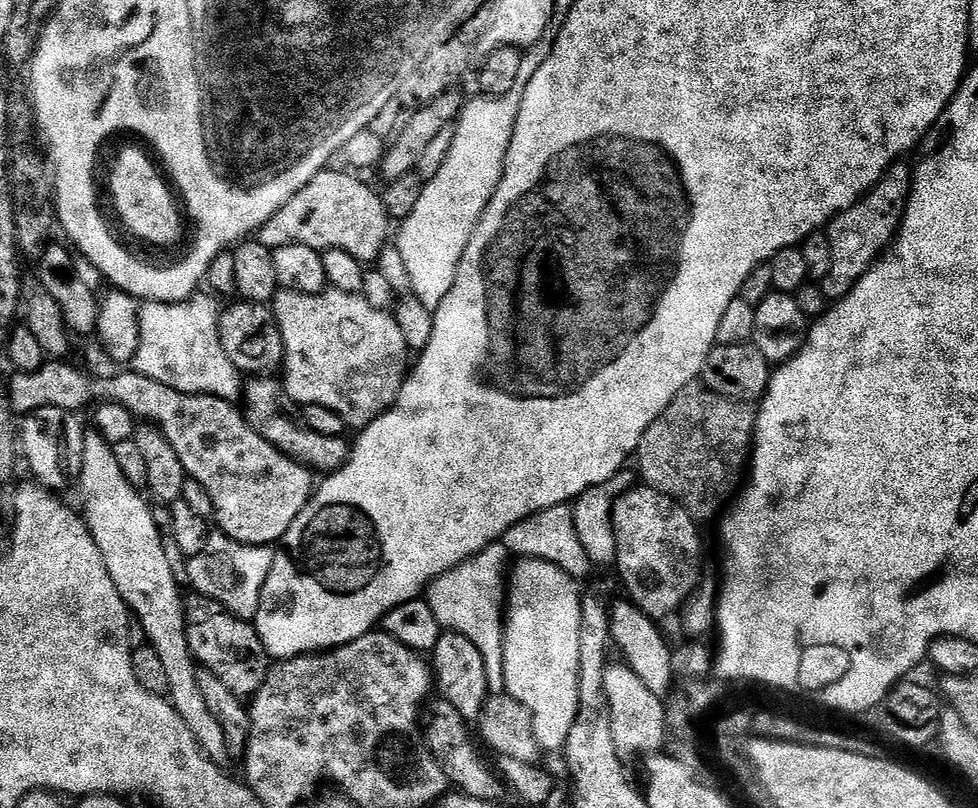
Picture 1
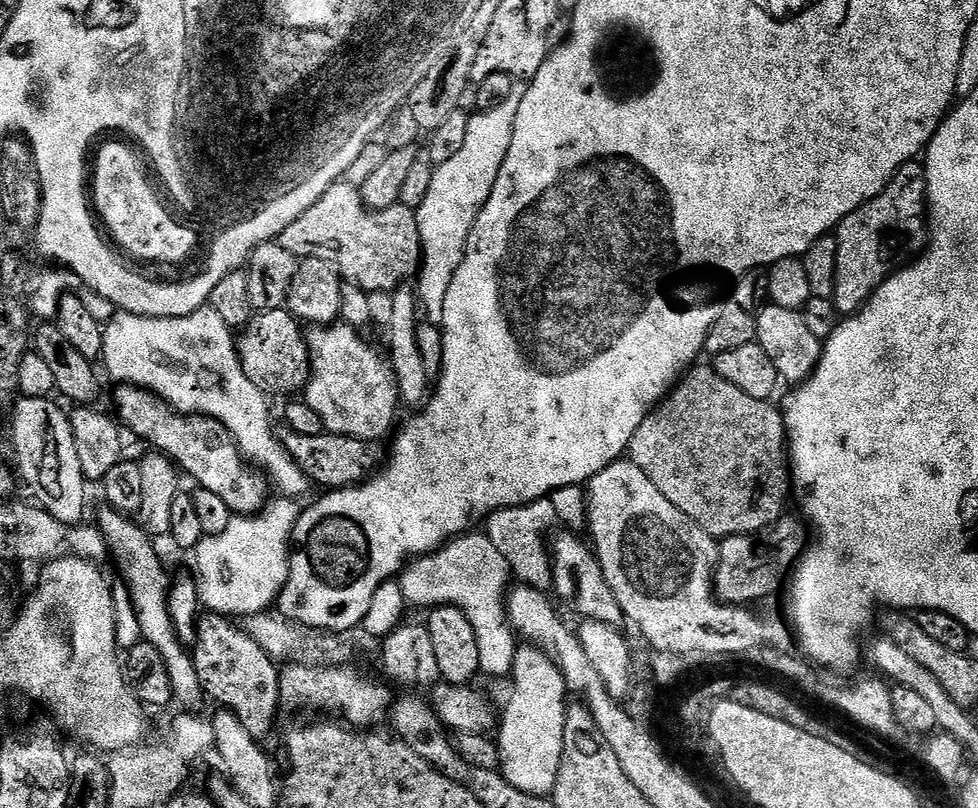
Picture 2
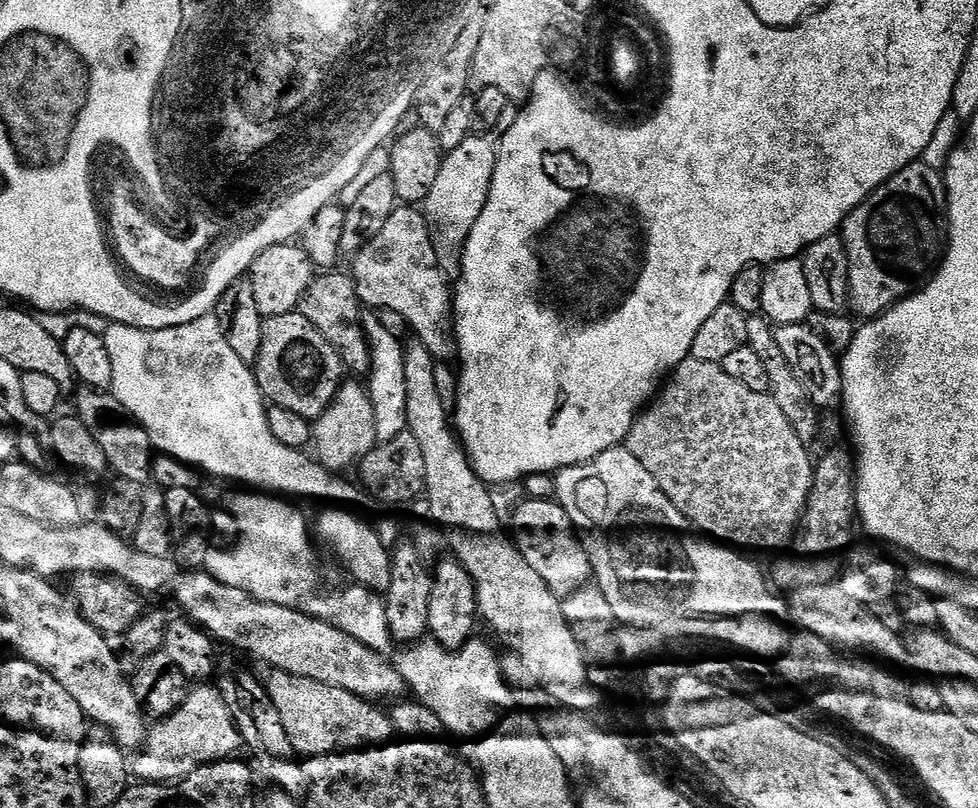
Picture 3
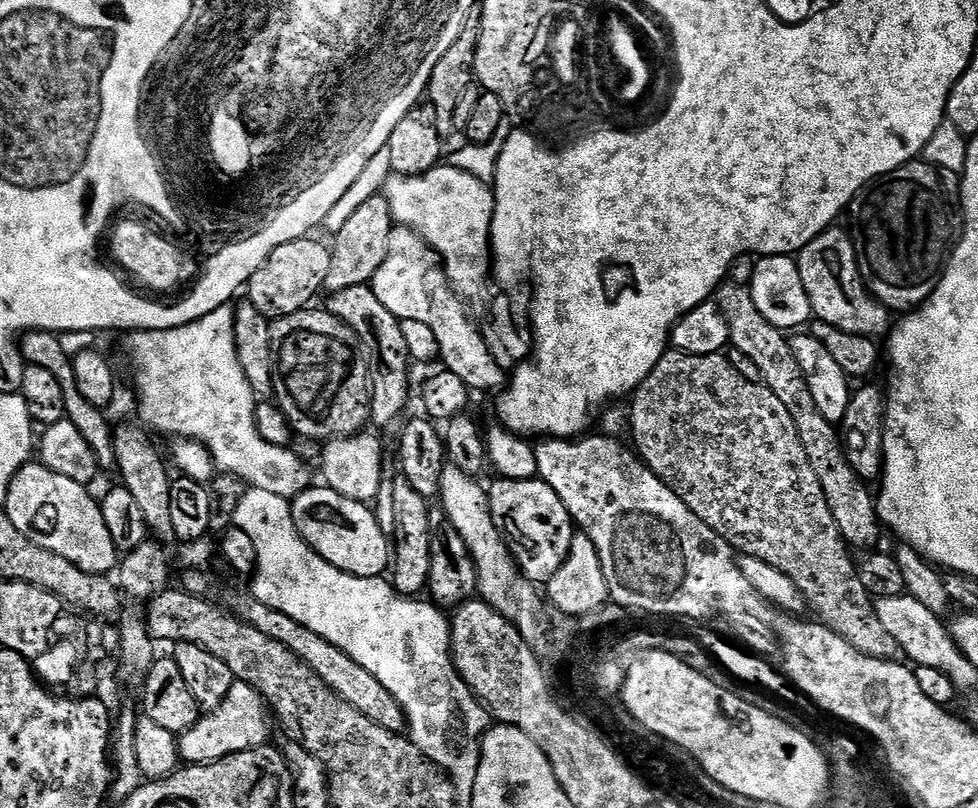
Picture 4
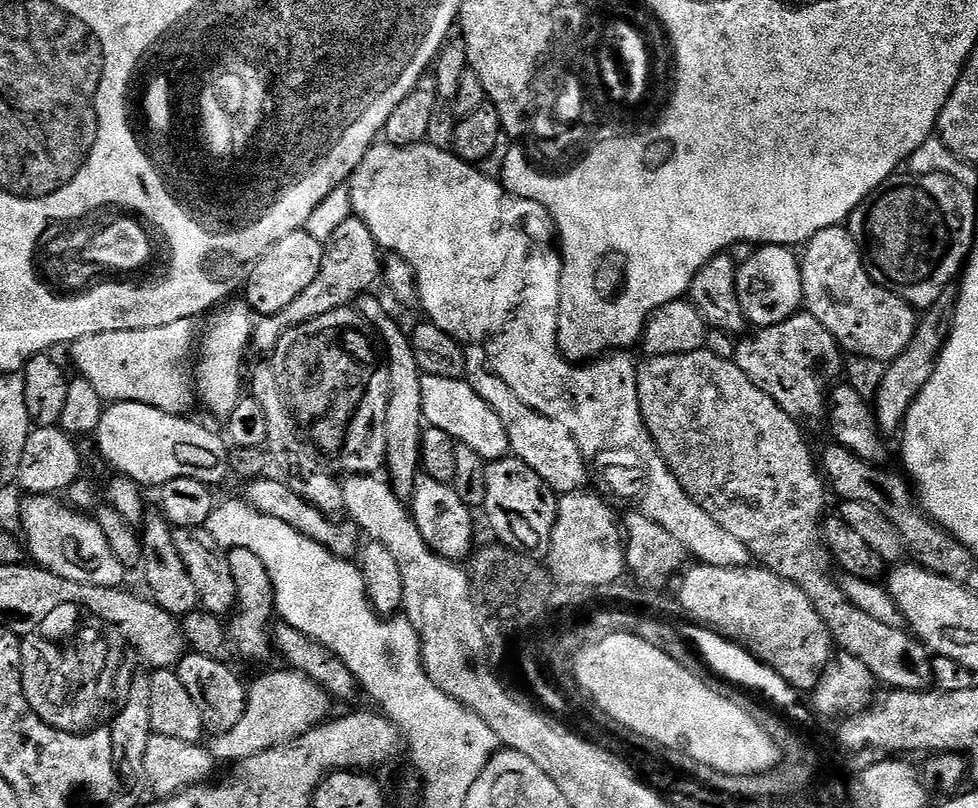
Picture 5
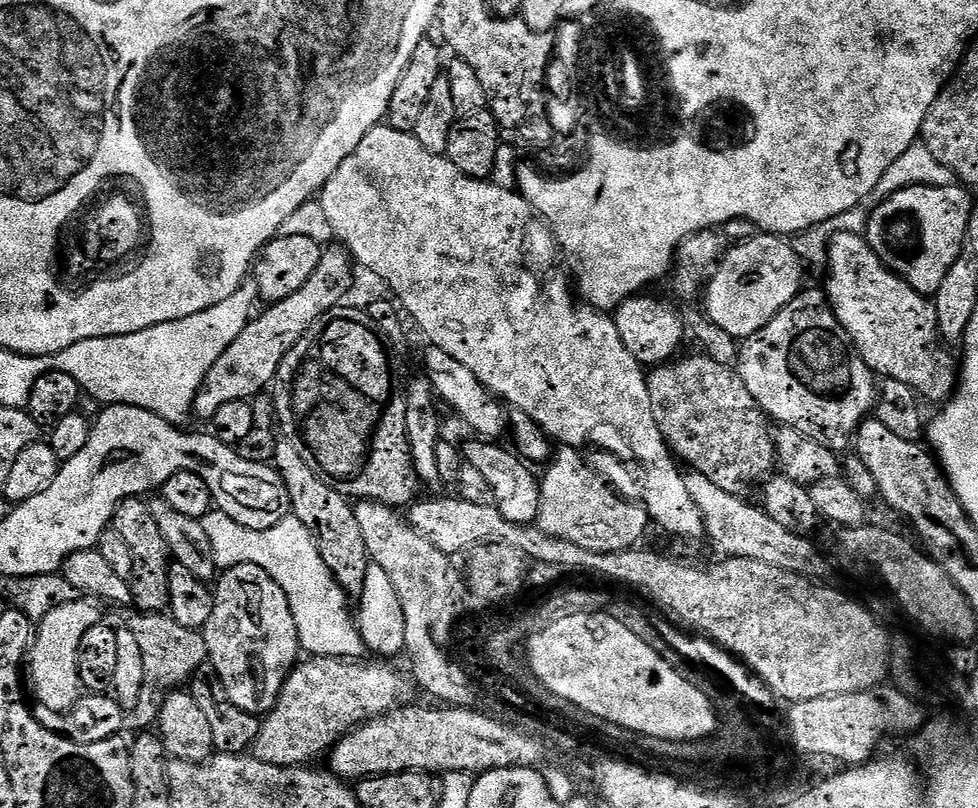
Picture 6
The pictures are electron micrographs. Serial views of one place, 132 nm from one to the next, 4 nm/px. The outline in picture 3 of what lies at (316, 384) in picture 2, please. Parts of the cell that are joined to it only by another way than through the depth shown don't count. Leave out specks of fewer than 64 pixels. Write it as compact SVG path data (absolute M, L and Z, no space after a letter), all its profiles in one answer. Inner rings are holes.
M348 378L337 390L336 397L327 410L312 424L312 443L315 459L323 468L333 474L343 473L343 468L359 465L360 460L372 448L376 447L374 430L374 406L368 397L368 389L359 379Z

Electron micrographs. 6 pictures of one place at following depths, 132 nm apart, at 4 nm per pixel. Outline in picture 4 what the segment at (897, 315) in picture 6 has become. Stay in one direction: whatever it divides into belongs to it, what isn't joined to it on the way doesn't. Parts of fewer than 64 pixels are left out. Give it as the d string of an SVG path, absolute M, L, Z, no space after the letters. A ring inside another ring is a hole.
M833 226L818 234L814 242L810 242L798 253L798 263L802 286L806 286L806 294L810 298L812 314L816 320L850 334L887 337L894 324L893 313L879 304L865 286L856 257L856 245L845 229L843 232L840 226Z

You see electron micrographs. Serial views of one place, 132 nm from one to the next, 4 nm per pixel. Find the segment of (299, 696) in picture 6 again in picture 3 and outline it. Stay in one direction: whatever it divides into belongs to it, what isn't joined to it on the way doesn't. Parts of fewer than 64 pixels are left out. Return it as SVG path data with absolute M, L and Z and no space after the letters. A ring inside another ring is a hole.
M196 686L178 710L157 719L149 727L144 747L131 761L130 772L145 784L170 784L183 780L204 764L235 757L239 748L242 748L240 730L222 694L215 686Z

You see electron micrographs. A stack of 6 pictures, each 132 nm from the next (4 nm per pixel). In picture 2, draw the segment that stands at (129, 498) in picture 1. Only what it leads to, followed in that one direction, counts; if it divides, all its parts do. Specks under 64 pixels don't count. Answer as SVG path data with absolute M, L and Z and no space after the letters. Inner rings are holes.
M101 507L98 527L108 544L111 559L116 559L120 567L123 584L128 587L130 598L133 600L134 612L138 616L143 643L154 646L158 654L166 661L166 668L170 673L173 701L185 704L185 709L196 710L200 703L205 703L204 687L198 682L198 670L194 670L191 651L180 641L174 630L174 622L168 605L168 589L170 576L156 553L153 537L145 534L139 523L131 516L125 516L114 508Z

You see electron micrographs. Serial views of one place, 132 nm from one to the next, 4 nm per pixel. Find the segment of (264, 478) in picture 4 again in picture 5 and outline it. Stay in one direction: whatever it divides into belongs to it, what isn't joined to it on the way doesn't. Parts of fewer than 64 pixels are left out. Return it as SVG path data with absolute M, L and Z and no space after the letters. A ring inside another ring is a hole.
M246 302L231 304L221 307L211 317L212 325L209 326L205 336L203 333L198 344L200 361L196 364L196 372L194 364L194 388L198 393L199 403L201 400L214 415L220 418L226 418L230 410L234 410L234 406L242 395L240 367L244 364L244 351L249 351L254 327L254 313L250 305Z

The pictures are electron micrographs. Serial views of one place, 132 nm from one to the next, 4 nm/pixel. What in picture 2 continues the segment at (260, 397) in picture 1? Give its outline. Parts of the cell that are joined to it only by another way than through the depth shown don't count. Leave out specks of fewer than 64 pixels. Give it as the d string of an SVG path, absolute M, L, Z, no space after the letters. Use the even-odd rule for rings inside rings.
M291 430L285 433L282 443L290 458L294 458L302 474L306 474L313 485L321 484L324 490L354 488L369 479L386 460L385 445L379 440L350 438L333 432L325 432L323 436L298 434Z

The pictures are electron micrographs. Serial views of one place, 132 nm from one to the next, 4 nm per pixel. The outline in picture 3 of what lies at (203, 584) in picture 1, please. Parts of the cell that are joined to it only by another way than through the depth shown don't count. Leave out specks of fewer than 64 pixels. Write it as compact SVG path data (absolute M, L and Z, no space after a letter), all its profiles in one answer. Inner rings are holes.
M252 490L237 492L240 493L233 498L230 511L240 524L239 537L227 550L212 550L208 553L204 564L206 571L218 578L218 582L234 586L255 600L305 612L307 616L324 620L350 634L350 638L370 646L375 652L387 653L387 648L393 647L394 641L386 622L381 593L372 592L363 586L351 586L341 592L324 588L316 556L312 553L310 524L304 521L303 514L295 508L297 505L272 494L257 494Z

